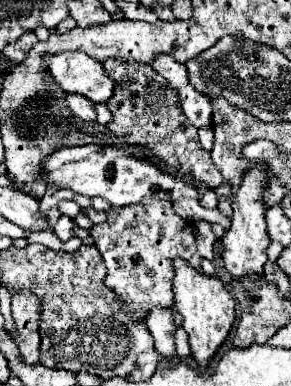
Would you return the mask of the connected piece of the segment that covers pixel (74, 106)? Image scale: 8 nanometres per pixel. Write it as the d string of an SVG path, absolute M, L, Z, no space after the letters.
M68 94L68 96L66 96L66 104L68 104L68 108L70 108L78 118L82 118L82 120L90 120L90 122L96 120L96 112L94 112L90 100L84 100L82 96Z

